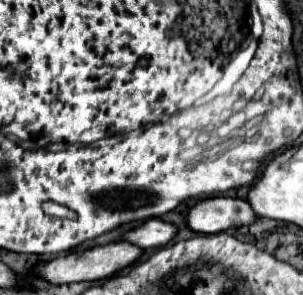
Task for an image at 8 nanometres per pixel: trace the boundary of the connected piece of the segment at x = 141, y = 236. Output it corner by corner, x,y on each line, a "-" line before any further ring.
148,220
142,226
130,230
128,234
124,234
122,240
128,240
144,250
152,250
152,248
160,248
160,246
168,246
168,242
178,234
178,228
170,222
162,222
162,220

